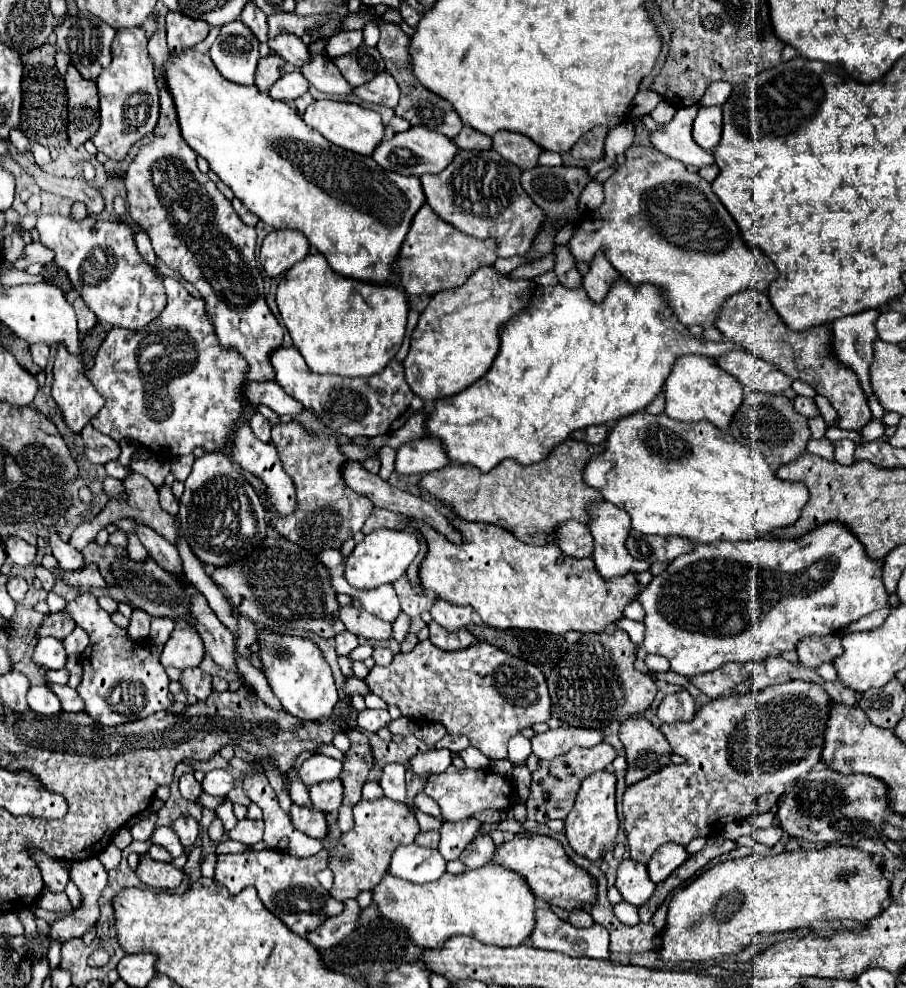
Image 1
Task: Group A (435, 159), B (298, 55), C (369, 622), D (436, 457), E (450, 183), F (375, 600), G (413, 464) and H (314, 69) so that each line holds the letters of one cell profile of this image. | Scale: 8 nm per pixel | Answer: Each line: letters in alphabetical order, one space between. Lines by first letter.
A
B
C
D G
E
F
H

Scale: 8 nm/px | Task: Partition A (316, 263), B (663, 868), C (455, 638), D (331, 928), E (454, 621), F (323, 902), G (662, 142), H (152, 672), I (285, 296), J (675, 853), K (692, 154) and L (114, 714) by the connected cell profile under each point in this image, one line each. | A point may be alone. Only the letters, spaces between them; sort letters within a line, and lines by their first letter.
A I
B J
C
D
E
F
G K
H L

